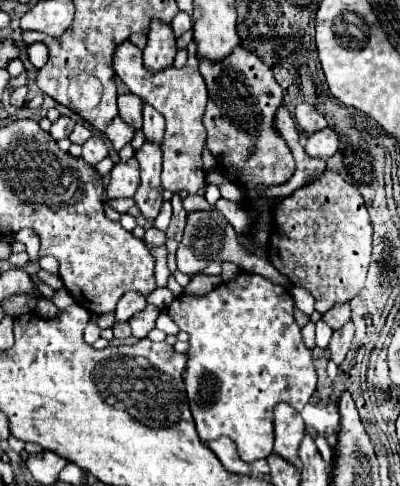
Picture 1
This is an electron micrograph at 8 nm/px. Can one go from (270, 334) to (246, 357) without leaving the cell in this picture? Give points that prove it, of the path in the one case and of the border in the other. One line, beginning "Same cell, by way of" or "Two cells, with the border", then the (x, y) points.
Same cell, by way of (268, 355)

